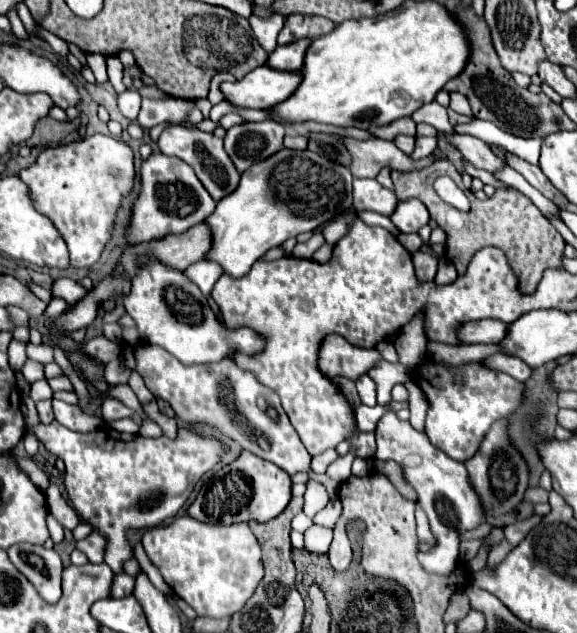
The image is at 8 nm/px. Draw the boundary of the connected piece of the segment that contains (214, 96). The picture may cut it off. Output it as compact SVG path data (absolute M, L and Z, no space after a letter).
M216 74L214 78L212 78L212 82L210 82L210 92L208 92L208 100L212 102L212 104L218 104L218 102L222 102L222 92L220 92L220 82L224 82L224 80L234 80L230 74Z

